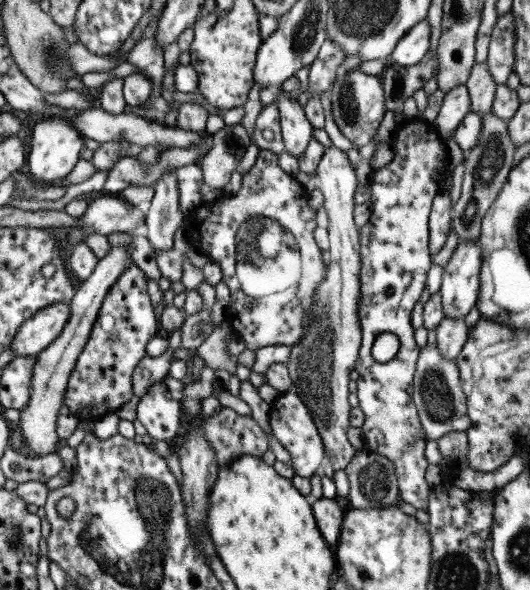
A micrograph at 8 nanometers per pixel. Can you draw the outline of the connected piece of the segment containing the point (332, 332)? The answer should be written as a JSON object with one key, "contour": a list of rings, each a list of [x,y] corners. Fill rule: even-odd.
{"contour":[[[333,145],[324,148],[322,158],[320,158],[315,169],[315,176],[302,175],[301,180],[307,190],[318,189],[322,192],[323,202],[322,211],[326,213],[327,238],[329,246],[324,250],[324,263],[328,263],[325,269],[325,276],[318,283],[314,293],[302,307],[300,316],[303,319],[309,319],[312,327],[305,329],[301,340],[295,346],[289,346],[290,355],[288,355],[287,370],[292,376],[292,390],[300,398],[300,401],[306,406],[312,421],[318,430],[318,435],[322,438],[324,444],[325,456],[330,459],[333,471],[344,469],[348,462],[357,454],[358,450],[352,447],[346,438],[346,429],[349,421],[349,403],[348,397],[348,373],[354,367],[361,344],[360,324],[358,317],[359,308],[359,287],[360,287],[360,252],[359,252],[359,230],[353,223],[352,211],[354,209],[354,200],[352,196],[356,187],[360,185],[354,174],[354,167],[348,162],[346,153],[336,149]]]}

